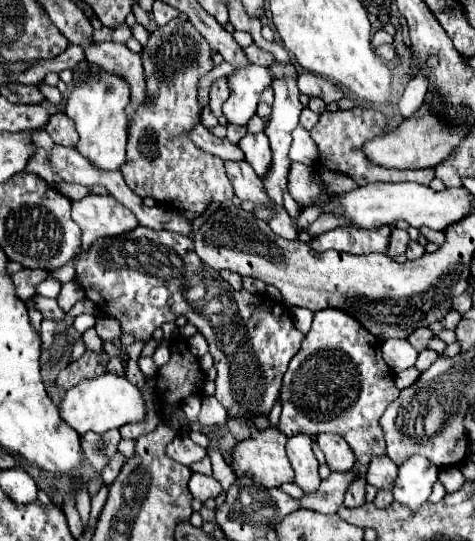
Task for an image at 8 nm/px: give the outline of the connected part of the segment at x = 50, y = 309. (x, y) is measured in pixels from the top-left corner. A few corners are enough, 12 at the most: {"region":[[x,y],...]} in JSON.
{"region":[[38,296],[36,306],[44,318],[62,320],[56,300]]}

